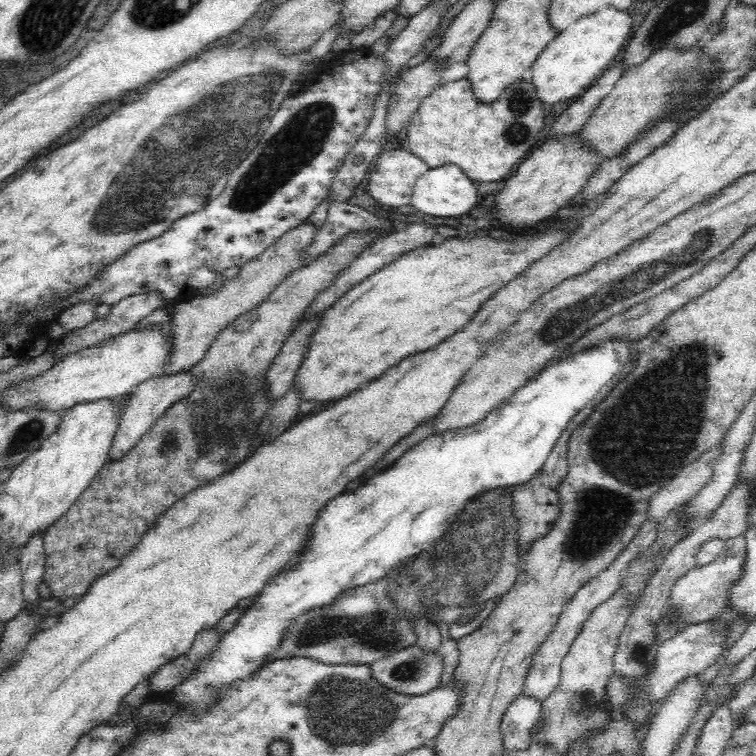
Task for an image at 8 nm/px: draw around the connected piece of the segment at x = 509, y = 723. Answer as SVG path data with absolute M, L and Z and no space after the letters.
M520 694L508 706L500 724L504 751L524 750L533 743L532 730L541 718L541 704L538 698Z

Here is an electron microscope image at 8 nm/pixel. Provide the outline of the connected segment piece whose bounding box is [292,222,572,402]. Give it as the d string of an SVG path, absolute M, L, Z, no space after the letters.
M572 222L566 224L566 228L544 228L538 232L530 232L530 236L494 237L489 235L475 235L470 239L458 237L446 238L441 244L423 246L399 256L394 262L387 264L371 274L369 278L356 284L345 291L332 306L326 308L322 314L322 320L312 334L310 346L306 350L306 356L296 370L294 384L300 388L300 394L304 400L340 400L342 396L348 396L353 391L372 382L372 378L378 378L388 368L396 366L409 355L418 354L421 351L444 342L446 338L456 334L461 327L468 324L469 319L480 310L480 306L492 298L496 290L506 286L512 278L522 274L536 258L542 258L572 230Z

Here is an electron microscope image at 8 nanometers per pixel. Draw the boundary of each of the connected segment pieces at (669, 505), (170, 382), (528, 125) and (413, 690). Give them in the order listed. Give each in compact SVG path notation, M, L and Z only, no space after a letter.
M721 440L692 464L678 472L674 479L652 496L648 508L648 520L659 524L677 507L688 503L696 496L702 490L702 486L710 482L711 466L720 453Z
M182 371L178 374L164 374L162 376L152 377L135 386L135 389L131 392L131 400L127 402L119 420L113 443L109 448L110 460L118 460L124 455L127 455L168 408L180 399L183 399L187 394L190 394L192 389L195 389L194 385L196 383L197 380L193 378L189 371Z
M527 77L507 86L502 96L492 104L476 104L470 88L468 80L464 78L441 82L422 99L410 118L410 126L406 128L409 151L430 169L450 162L460 166L474 182L504 182L512 174L518 160L522 160L540 140L540 132L544 128L542 101L536 98L536 90L532 90L532 83Z
M415 644L373 662L371 675L380 684L398 694L420 696L436 688L442 676L442 658L436 652L425 652Z

